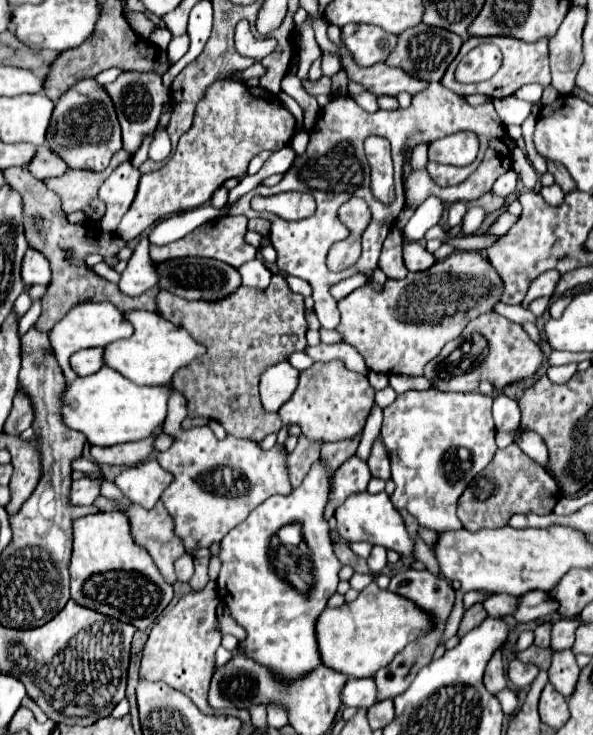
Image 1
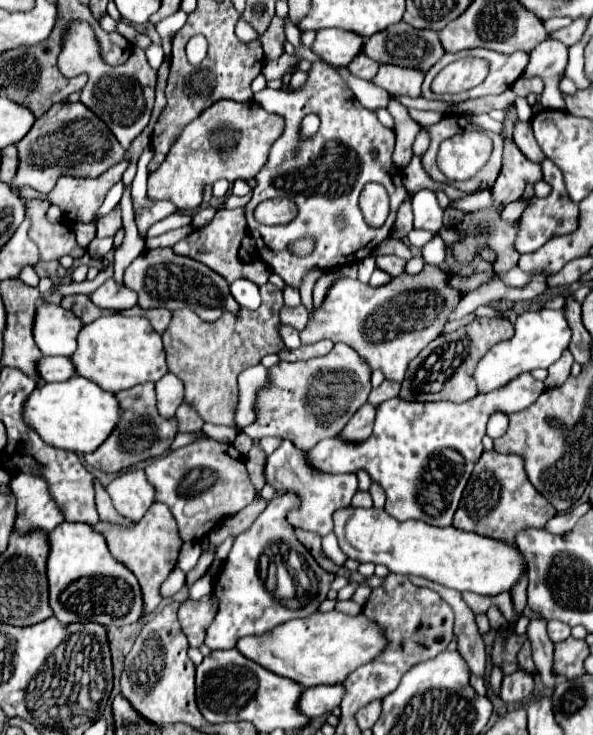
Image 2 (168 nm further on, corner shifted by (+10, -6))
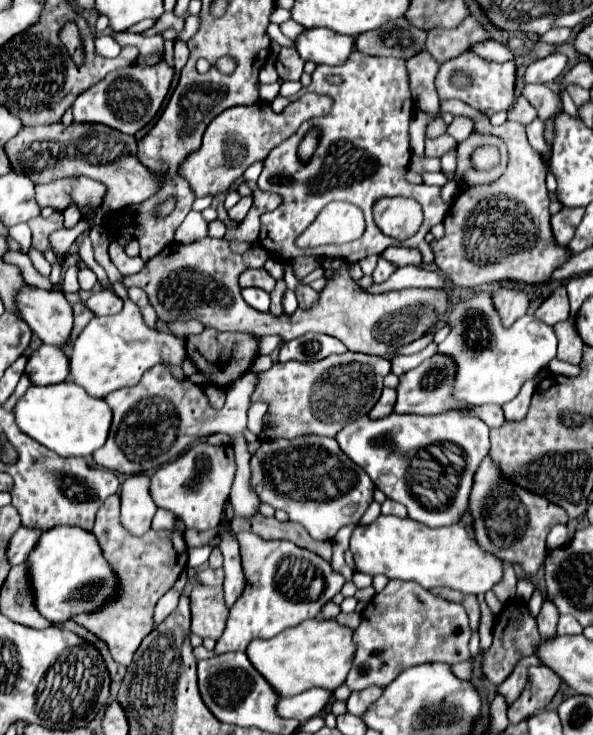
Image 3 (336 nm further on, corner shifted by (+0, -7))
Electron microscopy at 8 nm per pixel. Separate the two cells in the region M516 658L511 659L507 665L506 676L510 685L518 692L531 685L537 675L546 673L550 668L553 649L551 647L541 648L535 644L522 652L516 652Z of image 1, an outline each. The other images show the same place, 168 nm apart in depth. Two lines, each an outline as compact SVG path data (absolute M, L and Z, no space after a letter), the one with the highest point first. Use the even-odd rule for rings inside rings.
M532 644L532 646L525 649L525 651L516 652L515 655L520 661L525 661L526 663L532 662L532 664L538 666L542 673L546 673L551 665L553 649L551 647L541 648Z
M511 659L509 665L507 665L506 676L510 682L510 685L516 689L518 692L524 691L524 689L531 685L537 675L541 671L538 666L525 661L520 661L520 659Z

